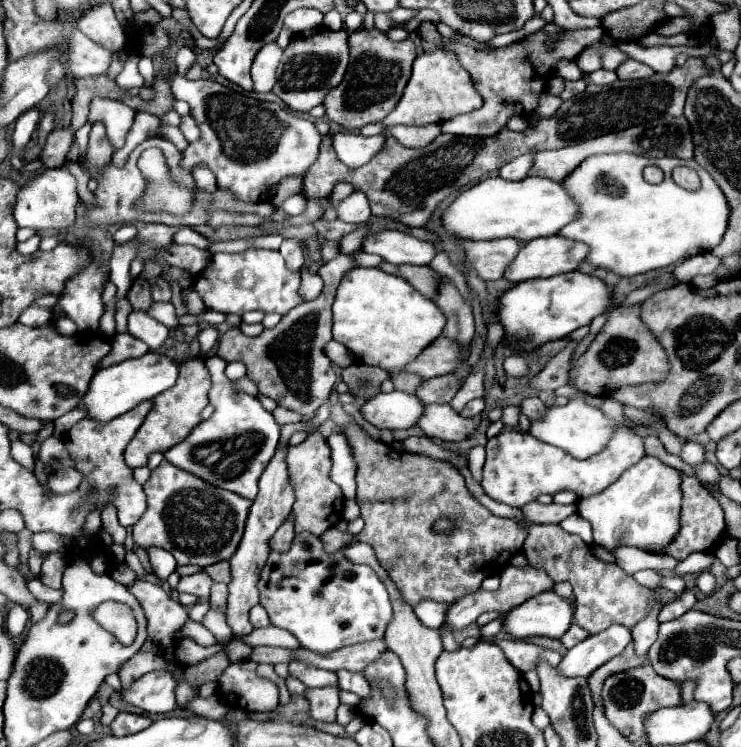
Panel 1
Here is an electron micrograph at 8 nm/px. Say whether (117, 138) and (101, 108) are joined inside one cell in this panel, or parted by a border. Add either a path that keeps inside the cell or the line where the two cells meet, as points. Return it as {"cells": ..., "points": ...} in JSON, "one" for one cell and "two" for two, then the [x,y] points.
{"cells":"one","points":[[115,123]]}

